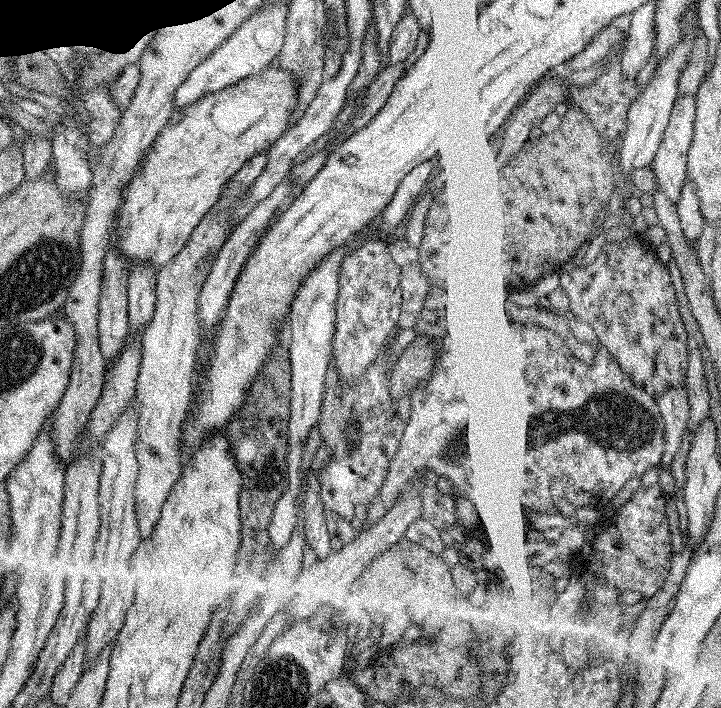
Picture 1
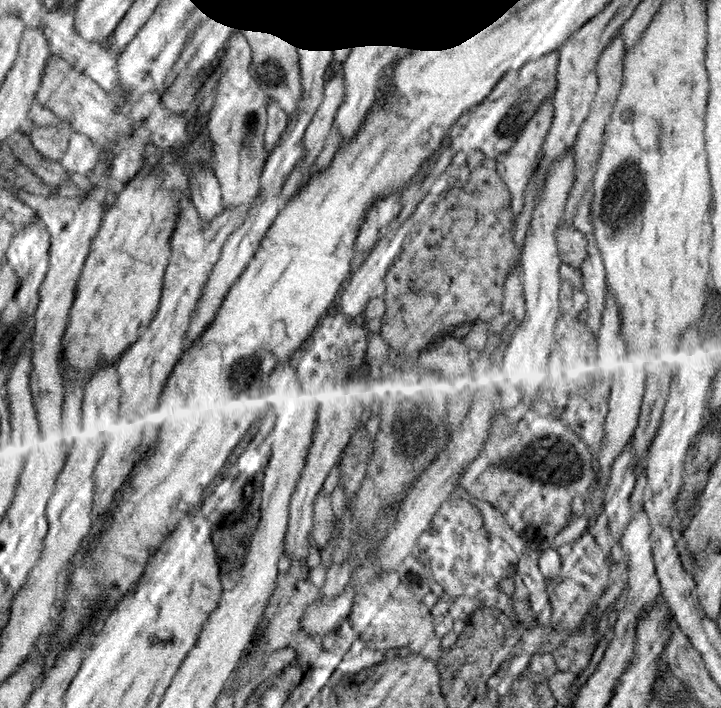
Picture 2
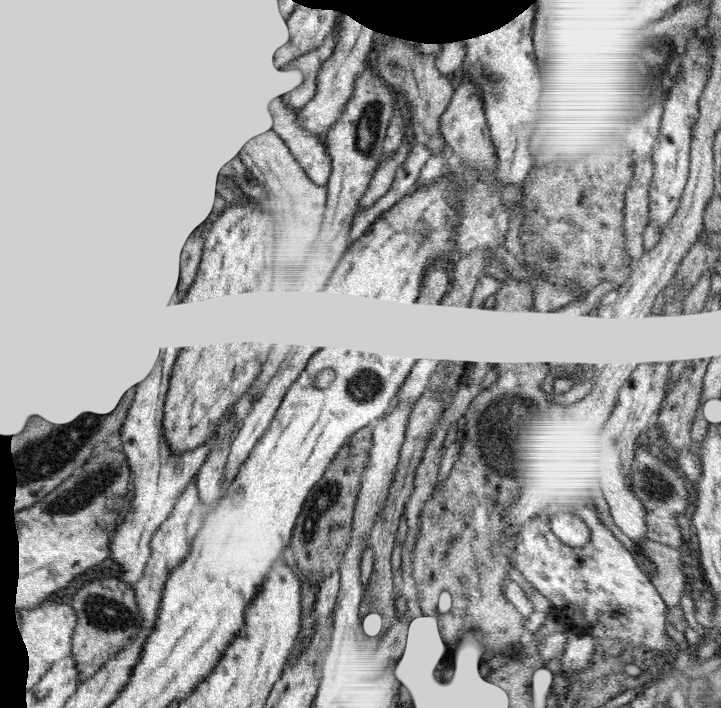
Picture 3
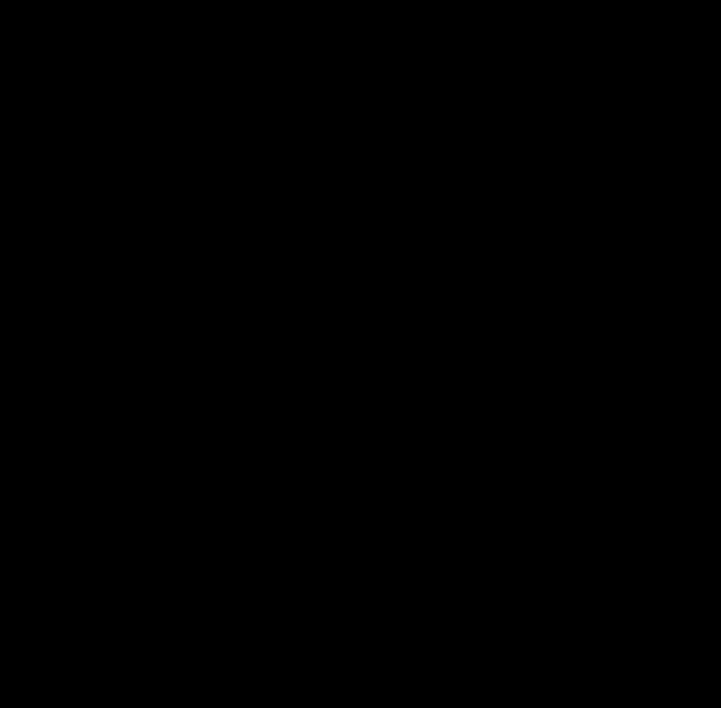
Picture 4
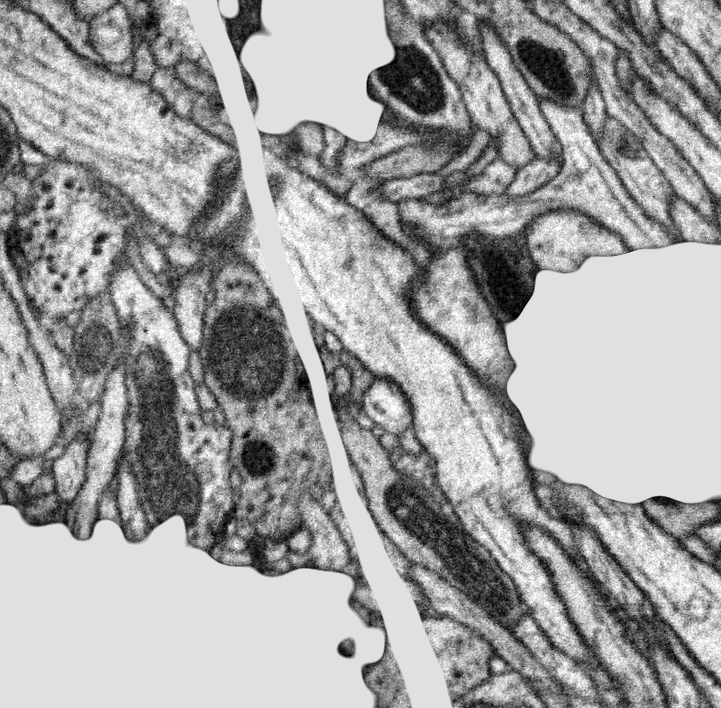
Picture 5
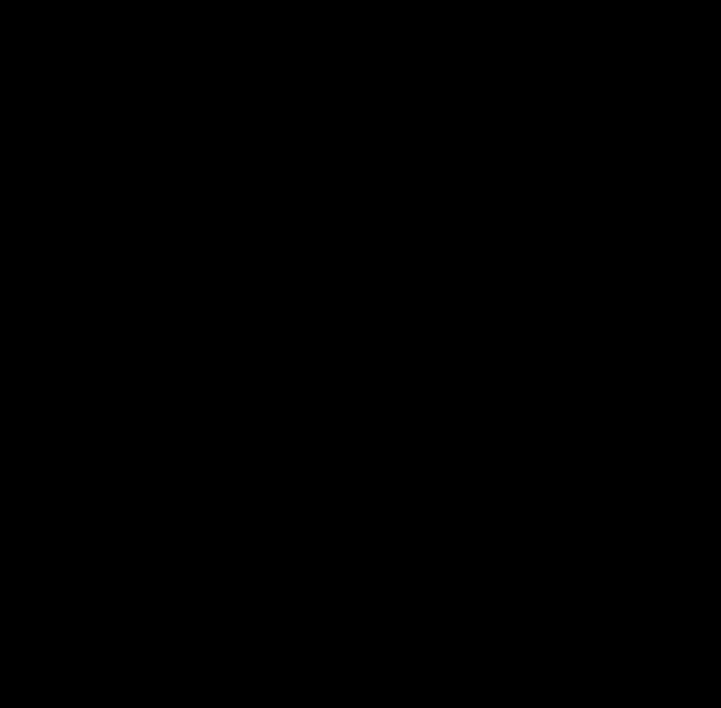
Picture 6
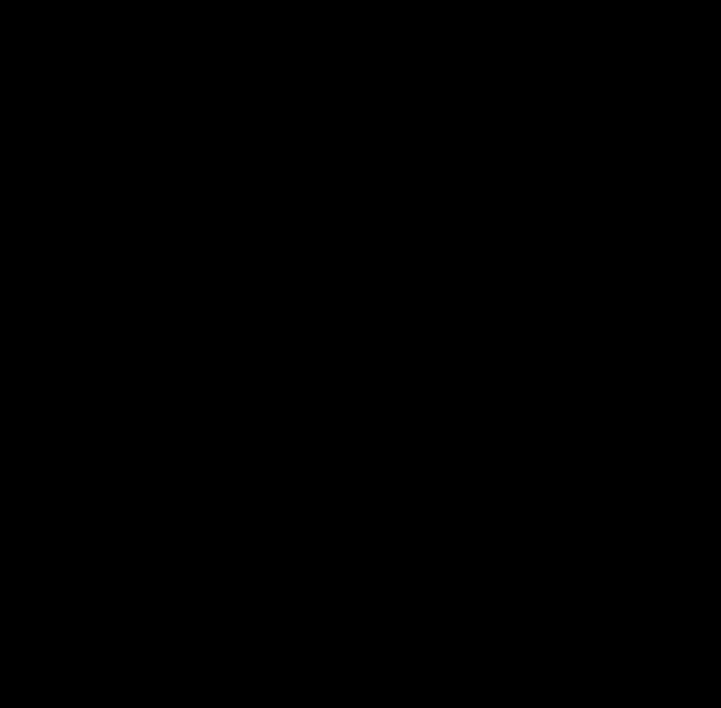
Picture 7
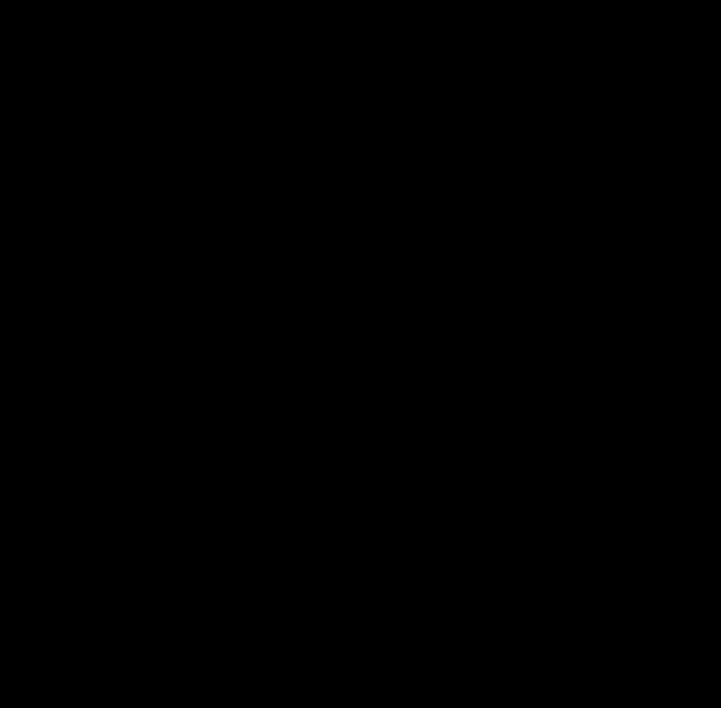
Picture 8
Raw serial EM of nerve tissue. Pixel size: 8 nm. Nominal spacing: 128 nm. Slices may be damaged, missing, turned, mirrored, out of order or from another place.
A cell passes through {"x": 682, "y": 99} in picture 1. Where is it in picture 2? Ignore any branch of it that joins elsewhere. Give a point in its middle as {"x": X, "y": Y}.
{"x": 595, "y": 280}

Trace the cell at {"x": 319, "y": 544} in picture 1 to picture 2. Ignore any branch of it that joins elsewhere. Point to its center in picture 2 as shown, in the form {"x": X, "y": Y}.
{"x": 329, "y": 369}

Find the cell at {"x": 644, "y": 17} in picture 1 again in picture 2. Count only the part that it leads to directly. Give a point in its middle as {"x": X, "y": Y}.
{"x": 517, "y": 166}

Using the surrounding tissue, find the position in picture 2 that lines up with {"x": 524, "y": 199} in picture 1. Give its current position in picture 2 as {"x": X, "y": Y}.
{"x": 435, "y": 264}

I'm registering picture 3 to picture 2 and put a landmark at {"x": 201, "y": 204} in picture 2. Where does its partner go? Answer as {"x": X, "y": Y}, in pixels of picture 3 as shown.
{"x": 316, "y": 185}

